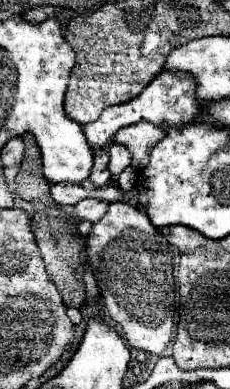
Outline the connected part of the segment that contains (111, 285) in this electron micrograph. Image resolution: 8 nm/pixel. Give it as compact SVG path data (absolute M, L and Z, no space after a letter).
M111 202L107 214L93 224L91 234L87 238L89 258L93 266L93 274L97 278L97 286L103 294L105 306L111 318L117 322L121 334L133 348L145 350L149 354L161 356L171 342L173 334L173 302L175 302L175 286L173 286L173 254L171 244L161 236L161 232L149 222L145 212L127 202Z

